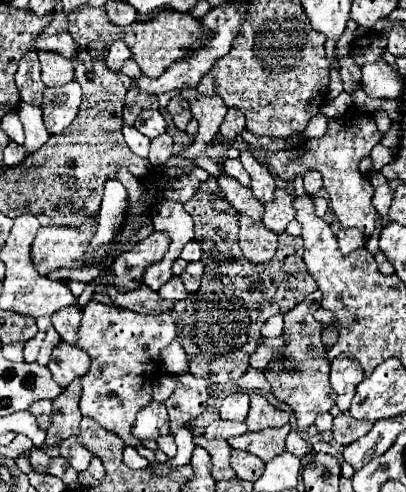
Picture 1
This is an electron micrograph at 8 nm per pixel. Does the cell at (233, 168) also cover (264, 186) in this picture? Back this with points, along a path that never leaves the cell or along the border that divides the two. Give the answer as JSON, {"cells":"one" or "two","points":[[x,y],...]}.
{"cells":"two","points":[[239,159],[241,161],[241,164],[244,166],[244,169],[246,169],[248,175],[251,177],[251,188]]}

